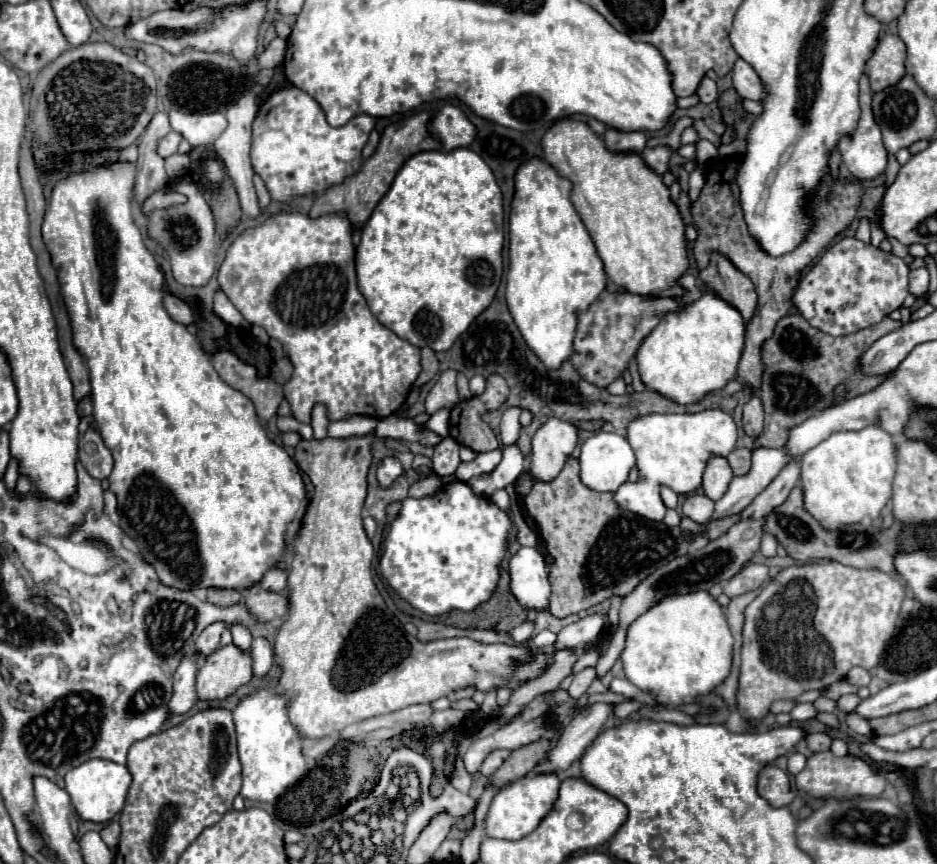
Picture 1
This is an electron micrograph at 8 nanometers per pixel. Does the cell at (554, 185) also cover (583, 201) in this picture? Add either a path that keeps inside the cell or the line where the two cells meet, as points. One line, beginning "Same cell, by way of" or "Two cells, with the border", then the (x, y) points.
Two cells, with the border (543, 159), (560, 176), (567, 178), (571, 182), (570, 200), (576, 212), (580, 215), (588, 234), (592, 237), (598, 254)

